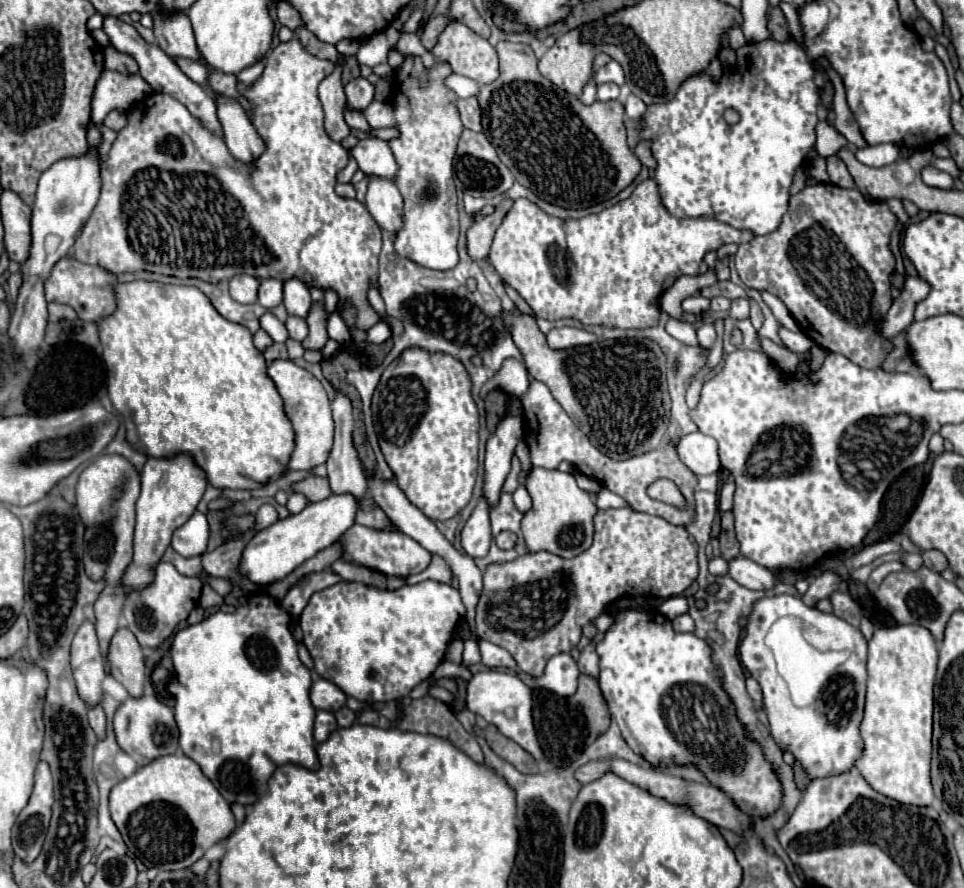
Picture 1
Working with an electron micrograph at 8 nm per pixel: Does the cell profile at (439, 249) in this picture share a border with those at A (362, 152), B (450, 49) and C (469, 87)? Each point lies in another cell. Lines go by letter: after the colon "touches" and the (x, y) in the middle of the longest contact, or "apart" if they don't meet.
A: touches (395, 160)
B: touches (447, 66)
C: touches (447, 87)

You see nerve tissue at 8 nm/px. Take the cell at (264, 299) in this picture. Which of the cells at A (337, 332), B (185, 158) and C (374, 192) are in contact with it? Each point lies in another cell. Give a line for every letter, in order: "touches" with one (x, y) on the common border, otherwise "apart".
A: apart
B: touches (273, 278)
C: apart

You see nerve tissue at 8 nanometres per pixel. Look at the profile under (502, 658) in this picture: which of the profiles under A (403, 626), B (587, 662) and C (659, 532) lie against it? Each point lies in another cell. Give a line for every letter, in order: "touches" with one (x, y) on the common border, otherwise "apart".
A: apart
B: apart
C: touches (501, 648)

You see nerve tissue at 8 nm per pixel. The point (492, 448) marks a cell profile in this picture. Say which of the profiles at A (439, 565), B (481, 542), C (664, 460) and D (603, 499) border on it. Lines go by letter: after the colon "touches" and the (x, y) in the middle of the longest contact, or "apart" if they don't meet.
A: apart
B: touches (486, 503)
C: touches (524, 425)
D: apart

